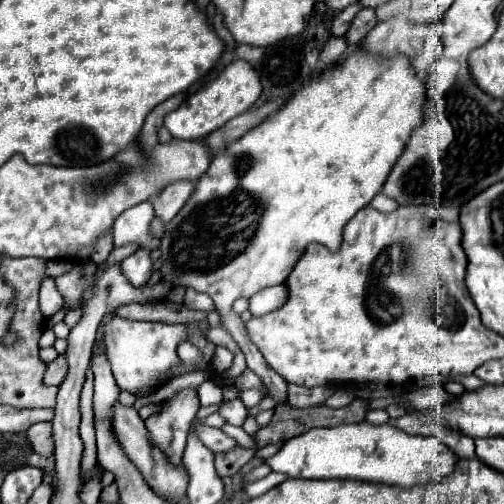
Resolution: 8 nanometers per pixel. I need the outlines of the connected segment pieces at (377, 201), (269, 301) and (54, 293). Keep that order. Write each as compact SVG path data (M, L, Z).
M377 194L377 196L369 202L369 206L375 208L375 210L379 210L379 212L391 212L393 208L397 208L397 202L391 200L391 198L387 198L387 196L383 196L383 194Z
M283 284L269 286L249 298L249 304L251 304L249 310L253 316L265 316L267 312L281 308L285 302L287 302L287 288Z
M45 278L43 280L43 286L41 286L41 292L39 292L39 310L41 310L41 314L45 316L45 318L49 318L49 316L53 316L55 312L59 312L61 310L61 306L63 306L63 296L59 294L59 290L57 290L57 286L55 286L55 282L53 282L53 278Z

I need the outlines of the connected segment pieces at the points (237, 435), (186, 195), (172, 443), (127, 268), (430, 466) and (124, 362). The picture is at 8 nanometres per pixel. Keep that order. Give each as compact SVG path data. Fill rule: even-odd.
M225 423L221 429L225 434L234 438L236 442L244 448L253 448L255 446L253 438L249 436L242 427Z
M177 180L175 184L169 184L153 200L155 216L159 216L163 222L173 220L179 214L179 210L183 208L183 204L187 204L193 190L195 190L195 182L189 182L189 180Z
M185 388L173 398L159 402L157 412L145 420L151 440L167 454L173 464L181 464L183 448L189 434L189 424L199 410L197 388Z
M139 248L135 254L131 254L129 258L125 258L121 262L121 270L133 286L145 286L149 282L151 274L153 274L151 252L153 250L149 250L149 248Z
M367 422L361 424L343 424L335 428L311 428L311 432L299 434L285 442L285 446L265 460L265 464L271 466L273 472L283 472L289 478L353 478L353 480L367 480L367 482L383 482L383 484L395 484L395 486L417 486L425 484L429 480L443 480L451 474L457 454L453 454L445 444L441 444L435 436L411 436L403 430L397 430L393 426L381 424L373 426Z
M113 314L107 324L99 326L99 334L103 336L105 354L119 388L127 392L135 392L141 386L159 384L159 380L163 380L165 374L169 372L169 368L179 362L177 346L181 340L187 338L187 326L161 324L161 322L137 322Z

